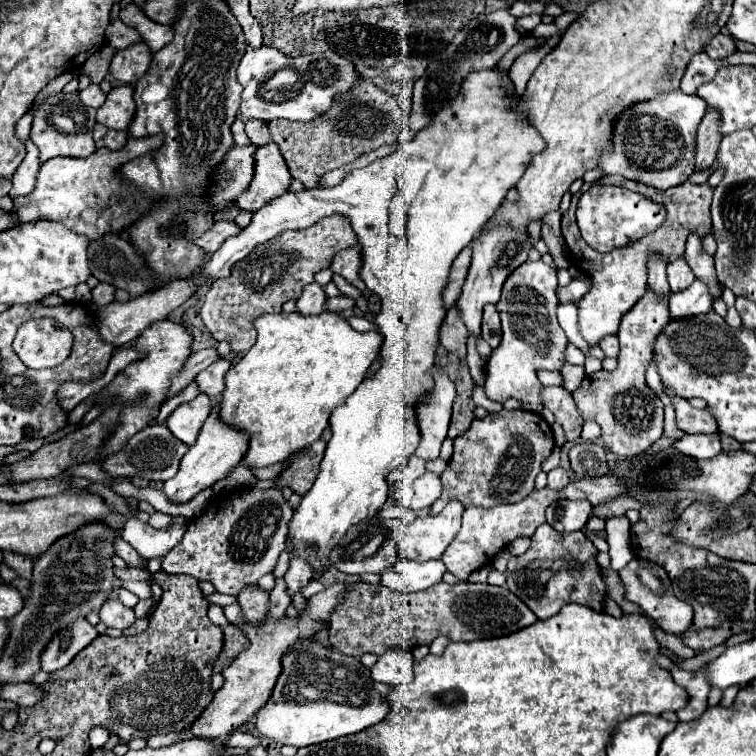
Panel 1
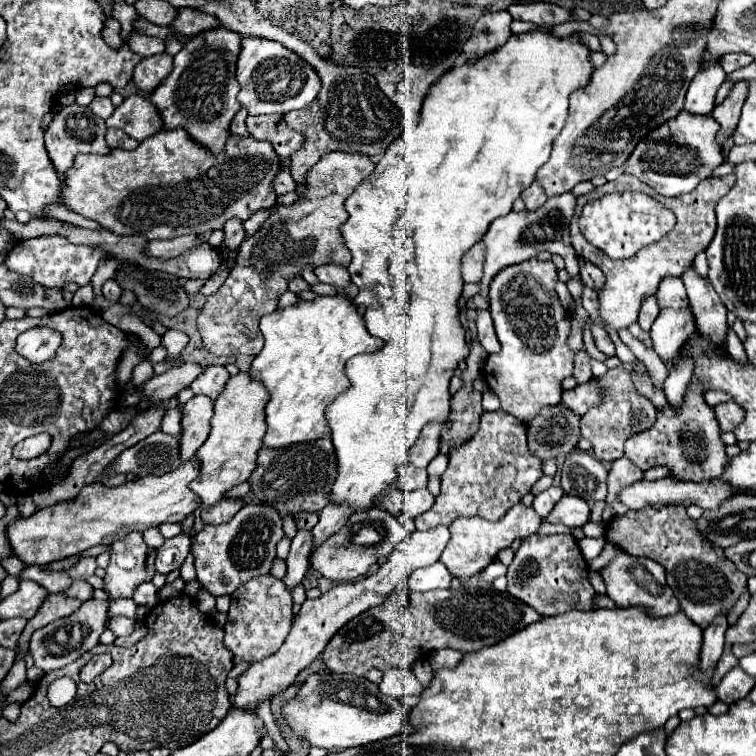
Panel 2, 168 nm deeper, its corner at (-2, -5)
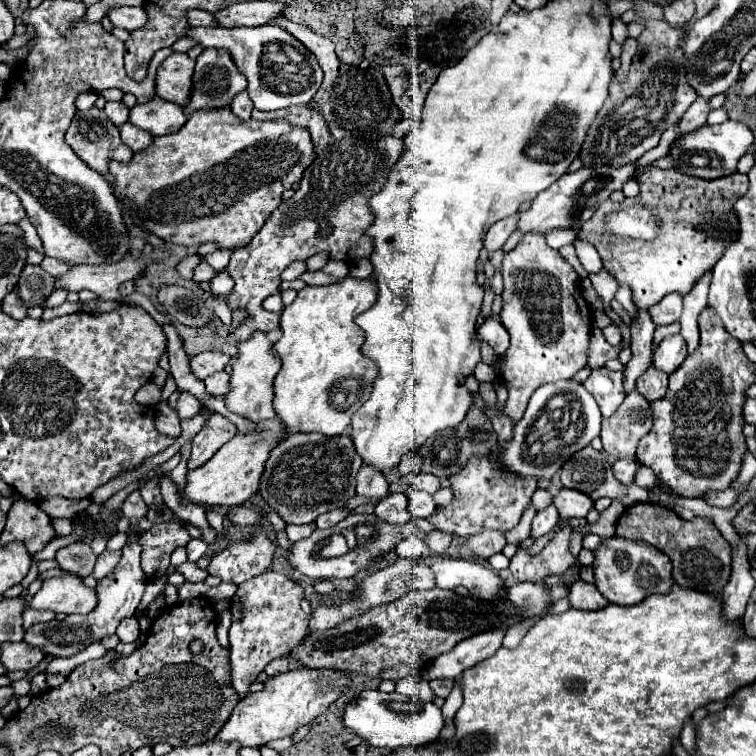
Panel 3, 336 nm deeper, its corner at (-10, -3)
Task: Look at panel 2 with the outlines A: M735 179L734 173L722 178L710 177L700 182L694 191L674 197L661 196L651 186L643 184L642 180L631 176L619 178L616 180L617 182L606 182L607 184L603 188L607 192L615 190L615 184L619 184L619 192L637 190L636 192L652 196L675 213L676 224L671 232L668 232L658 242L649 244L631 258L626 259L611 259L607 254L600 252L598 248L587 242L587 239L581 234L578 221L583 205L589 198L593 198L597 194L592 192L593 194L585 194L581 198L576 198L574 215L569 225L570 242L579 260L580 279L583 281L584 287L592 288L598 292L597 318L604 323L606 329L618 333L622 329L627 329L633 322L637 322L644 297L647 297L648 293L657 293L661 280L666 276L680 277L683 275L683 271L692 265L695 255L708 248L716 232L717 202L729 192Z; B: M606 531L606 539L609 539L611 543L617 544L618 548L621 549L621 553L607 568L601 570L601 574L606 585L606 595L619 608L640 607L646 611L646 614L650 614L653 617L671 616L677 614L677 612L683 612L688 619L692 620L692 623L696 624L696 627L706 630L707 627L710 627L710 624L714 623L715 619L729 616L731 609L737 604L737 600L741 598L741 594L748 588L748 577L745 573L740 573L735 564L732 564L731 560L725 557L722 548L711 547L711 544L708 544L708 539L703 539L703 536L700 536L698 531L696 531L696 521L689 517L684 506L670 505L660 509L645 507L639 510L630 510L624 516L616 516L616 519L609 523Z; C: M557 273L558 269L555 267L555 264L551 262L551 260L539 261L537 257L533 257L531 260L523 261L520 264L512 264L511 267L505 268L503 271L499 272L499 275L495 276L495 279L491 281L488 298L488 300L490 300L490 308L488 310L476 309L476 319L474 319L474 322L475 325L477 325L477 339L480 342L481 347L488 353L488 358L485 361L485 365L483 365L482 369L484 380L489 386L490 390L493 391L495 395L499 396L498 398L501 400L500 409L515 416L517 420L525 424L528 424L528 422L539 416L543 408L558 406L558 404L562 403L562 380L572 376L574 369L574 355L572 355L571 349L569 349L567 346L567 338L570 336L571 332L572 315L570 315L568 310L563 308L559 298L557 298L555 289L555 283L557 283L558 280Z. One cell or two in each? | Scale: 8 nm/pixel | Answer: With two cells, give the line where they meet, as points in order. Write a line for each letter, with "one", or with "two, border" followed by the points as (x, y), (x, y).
A: two, border (578, 257), (588, 259), (602, 271), (604, 284), (598, 292)
B: two, border (621, 551), (656, 561), (664, 569), (666, 583), (682, 611)
C: two, border (489, 309), (500, 349), (488, 355)

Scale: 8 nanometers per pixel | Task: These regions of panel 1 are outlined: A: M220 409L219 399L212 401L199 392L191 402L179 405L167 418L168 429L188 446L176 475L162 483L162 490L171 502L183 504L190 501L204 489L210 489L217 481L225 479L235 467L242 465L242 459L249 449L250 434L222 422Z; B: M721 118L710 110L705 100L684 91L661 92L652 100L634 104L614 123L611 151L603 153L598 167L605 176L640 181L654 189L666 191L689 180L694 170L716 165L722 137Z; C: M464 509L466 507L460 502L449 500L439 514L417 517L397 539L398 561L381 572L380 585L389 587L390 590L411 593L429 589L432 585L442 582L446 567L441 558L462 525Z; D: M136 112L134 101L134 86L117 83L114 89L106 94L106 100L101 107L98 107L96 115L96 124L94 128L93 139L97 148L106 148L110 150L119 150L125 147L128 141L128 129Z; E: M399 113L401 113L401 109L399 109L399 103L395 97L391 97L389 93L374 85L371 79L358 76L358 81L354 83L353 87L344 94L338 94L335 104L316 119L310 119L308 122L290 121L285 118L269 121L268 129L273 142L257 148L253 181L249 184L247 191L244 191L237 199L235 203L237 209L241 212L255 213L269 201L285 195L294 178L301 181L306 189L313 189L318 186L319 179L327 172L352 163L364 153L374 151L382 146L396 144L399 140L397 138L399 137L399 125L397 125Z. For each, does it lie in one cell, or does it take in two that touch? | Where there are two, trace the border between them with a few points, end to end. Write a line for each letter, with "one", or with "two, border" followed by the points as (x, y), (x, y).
A: two, border (213, 401), (210, 411), (198, 431), (196, 441), (188, 448)
B: two, border (708, 108), (696, 130), (695, 159), (693, 164), (695, 169)
C: two, border (398, 559), (417, 562), (440, 559)
D: two, border (96, 123), (102, 123), (111, 128), (127, 132)
E: two, border (273, 141), (280, 150), (289, 172), (294, 177)

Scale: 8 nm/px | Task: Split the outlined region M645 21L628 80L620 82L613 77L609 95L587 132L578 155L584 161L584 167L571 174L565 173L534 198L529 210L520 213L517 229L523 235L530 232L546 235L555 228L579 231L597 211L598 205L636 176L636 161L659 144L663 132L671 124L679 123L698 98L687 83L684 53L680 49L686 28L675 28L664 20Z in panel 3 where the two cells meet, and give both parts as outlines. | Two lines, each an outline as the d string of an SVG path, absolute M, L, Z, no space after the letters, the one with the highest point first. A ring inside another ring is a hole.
M664 20L645 21L645 29L638 38L639 48L628 71L628 80L620 82L613 77L609 95L587 132L578 155L584 161L584 167L623 166L637 161L659 144L663 132L671 124L679 123L698 98L687 83L684 53L680 49L686 28L675 28Z
M635 161L623 166L583 167L571 174L565 173L534 198L529 210L520 213L517 229L523 235L530 232L546 235L555 228L579 231L583 223L597 211L598 205L610 199L612 192L622 190L623 184L636 176L637 165Z

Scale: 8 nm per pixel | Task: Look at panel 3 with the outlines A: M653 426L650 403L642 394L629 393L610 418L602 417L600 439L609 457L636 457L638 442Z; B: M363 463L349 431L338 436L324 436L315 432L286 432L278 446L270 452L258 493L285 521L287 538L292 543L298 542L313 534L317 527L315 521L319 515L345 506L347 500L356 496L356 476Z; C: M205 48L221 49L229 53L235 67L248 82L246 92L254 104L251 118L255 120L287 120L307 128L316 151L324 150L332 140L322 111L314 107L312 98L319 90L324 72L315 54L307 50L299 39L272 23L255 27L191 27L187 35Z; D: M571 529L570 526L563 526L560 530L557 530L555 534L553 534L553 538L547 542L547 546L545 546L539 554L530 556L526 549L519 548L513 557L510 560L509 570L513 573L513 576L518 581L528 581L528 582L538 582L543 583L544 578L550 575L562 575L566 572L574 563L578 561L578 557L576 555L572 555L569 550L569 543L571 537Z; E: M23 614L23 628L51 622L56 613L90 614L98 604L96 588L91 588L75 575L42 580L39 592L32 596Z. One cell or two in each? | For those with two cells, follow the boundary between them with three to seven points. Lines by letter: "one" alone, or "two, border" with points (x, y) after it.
A: one
B: two, border (314, 522), (302, 524), (288, 523), (286, 525)
C: two, border (310, 102), (297, 103), (272, 110), (254, 109)
D: one
E: two, border (27, 606), (37, 609), (50, 609), (55, 613)

